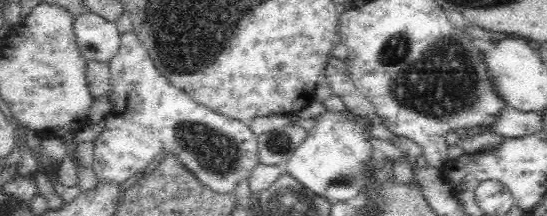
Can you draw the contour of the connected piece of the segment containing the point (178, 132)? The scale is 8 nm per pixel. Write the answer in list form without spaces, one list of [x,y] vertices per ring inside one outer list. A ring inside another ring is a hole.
[[[133,28],[120,34],[120,47],[107,64],[110,89],[106,92],[106,97],[111,103],[111,110],[104,118],[101,133],[92,142],[93,160],[90,165],[98,184],[108,182],[119,185],[142,172],[153,160],[162,161],[170,152],[203,186],[219,194],[231,194],[239,182],[245,180],[258,165],[257,139],[249,125],[244,121],[227,118],[175,88],[165,76],[159,74],[148,50],[143,46],[141,36]]]

